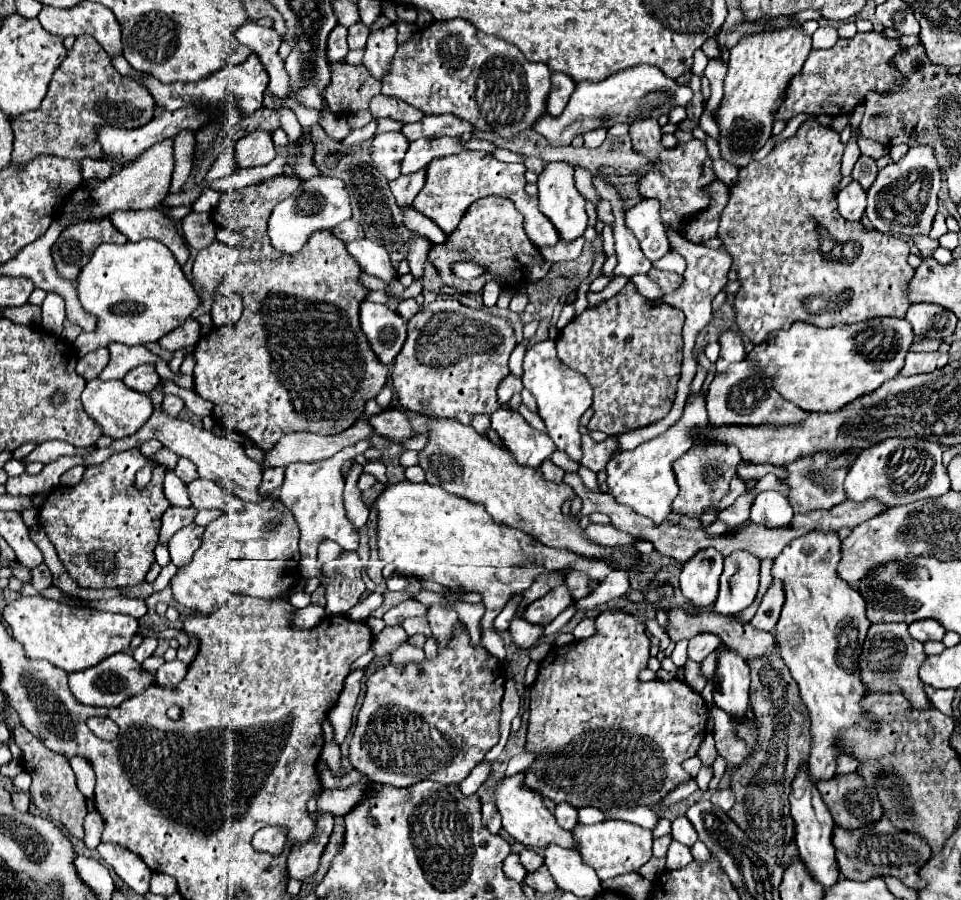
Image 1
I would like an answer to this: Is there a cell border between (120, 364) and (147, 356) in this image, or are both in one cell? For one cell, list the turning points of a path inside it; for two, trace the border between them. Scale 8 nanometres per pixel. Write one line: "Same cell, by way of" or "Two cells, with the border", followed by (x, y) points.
Same cell, by way of (133, 355)

